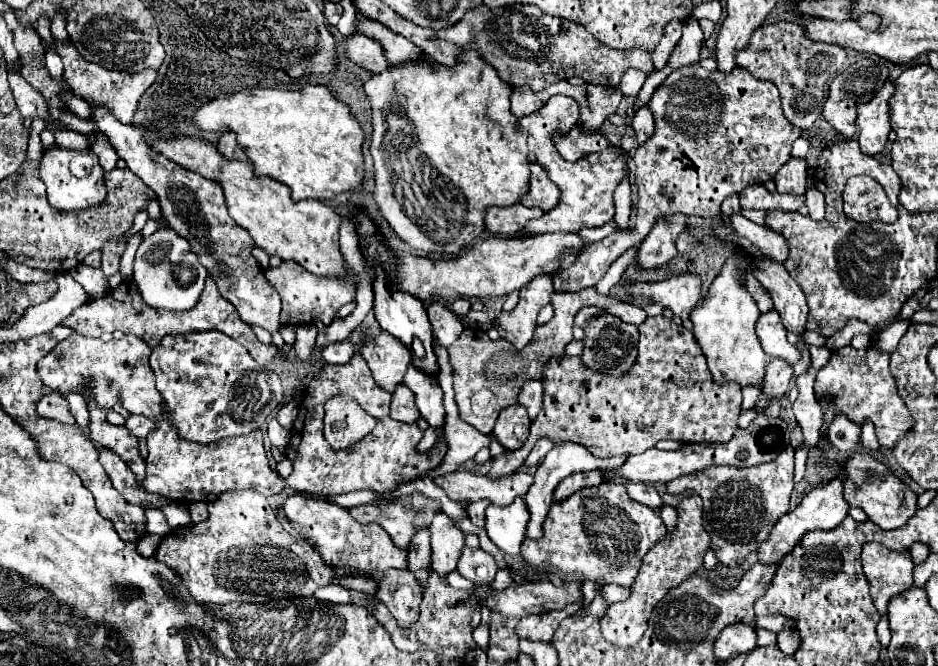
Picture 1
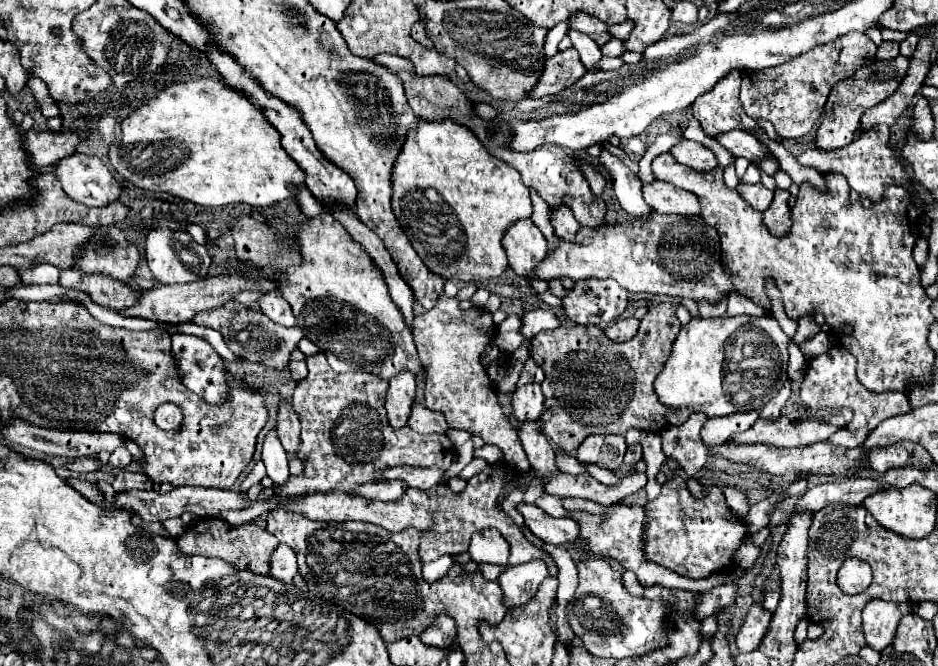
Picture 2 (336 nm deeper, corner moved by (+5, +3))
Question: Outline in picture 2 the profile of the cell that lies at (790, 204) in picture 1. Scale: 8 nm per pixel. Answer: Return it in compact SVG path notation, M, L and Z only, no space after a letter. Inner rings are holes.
M738 183L736 189L756 211L764 211L772 203L772 191L768 191L762 183L756 183L756 185Z

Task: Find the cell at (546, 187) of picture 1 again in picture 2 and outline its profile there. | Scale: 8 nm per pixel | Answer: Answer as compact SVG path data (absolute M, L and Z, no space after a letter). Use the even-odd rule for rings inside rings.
M558 209L558 213L552 211L552 225L562 241L574 241L576 233L580 229L580 225L578 225L578 221L574 221L574 215L570 213L570 209Z

